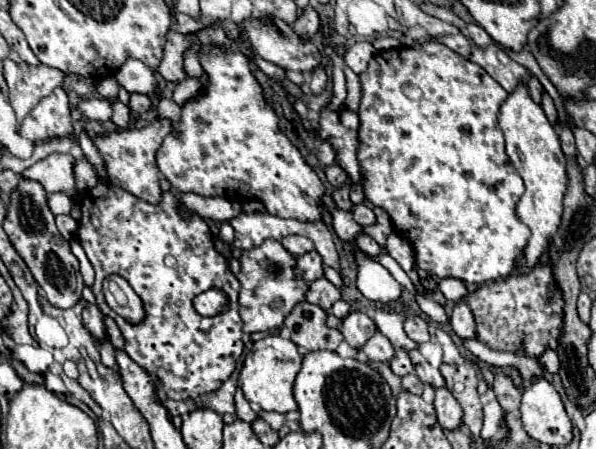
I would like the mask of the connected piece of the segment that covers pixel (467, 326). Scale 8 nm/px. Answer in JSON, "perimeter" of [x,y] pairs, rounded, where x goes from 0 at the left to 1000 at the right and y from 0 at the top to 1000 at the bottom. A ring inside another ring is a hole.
{"perimeter":[[[773,666],[767,670],[757,706],[753,706],[753,719],[760,728],[760,737],[780,755],[780,751],[797,751],[797,715],[794,715],[794,702],[790,702],[790,688],[787,679]]]}

